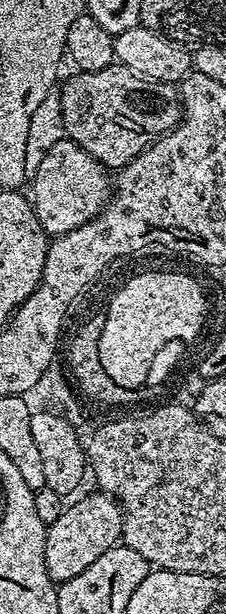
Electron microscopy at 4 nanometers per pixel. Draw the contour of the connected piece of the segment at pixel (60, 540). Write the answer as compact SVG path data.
M102 491L94 492L80 501L72 500L64 508L61 519L47 526L45 567L51 580L56 583L73 579L73 575L81 575L81 571L85 571L85 567L92 565L96 559L101 559L105 551L120 544L123 535L123 510L114 497Z

